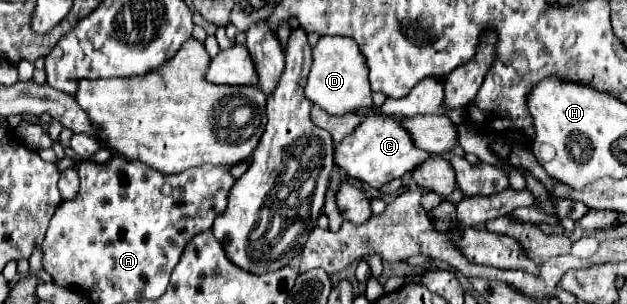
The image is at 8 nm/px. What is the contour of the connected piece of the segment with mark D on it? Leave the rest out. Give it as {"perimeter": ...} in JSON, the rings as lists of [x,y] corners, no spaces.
{"perimeter":[[[321,36],[313,48],[313,66],[305,86],[305,96],[321,106],[325,112],[335,116],[357,114],[361,108],[371,108],[371,86],[369,86],[367,60],[361,54],[357,42],[347,36]]]}

